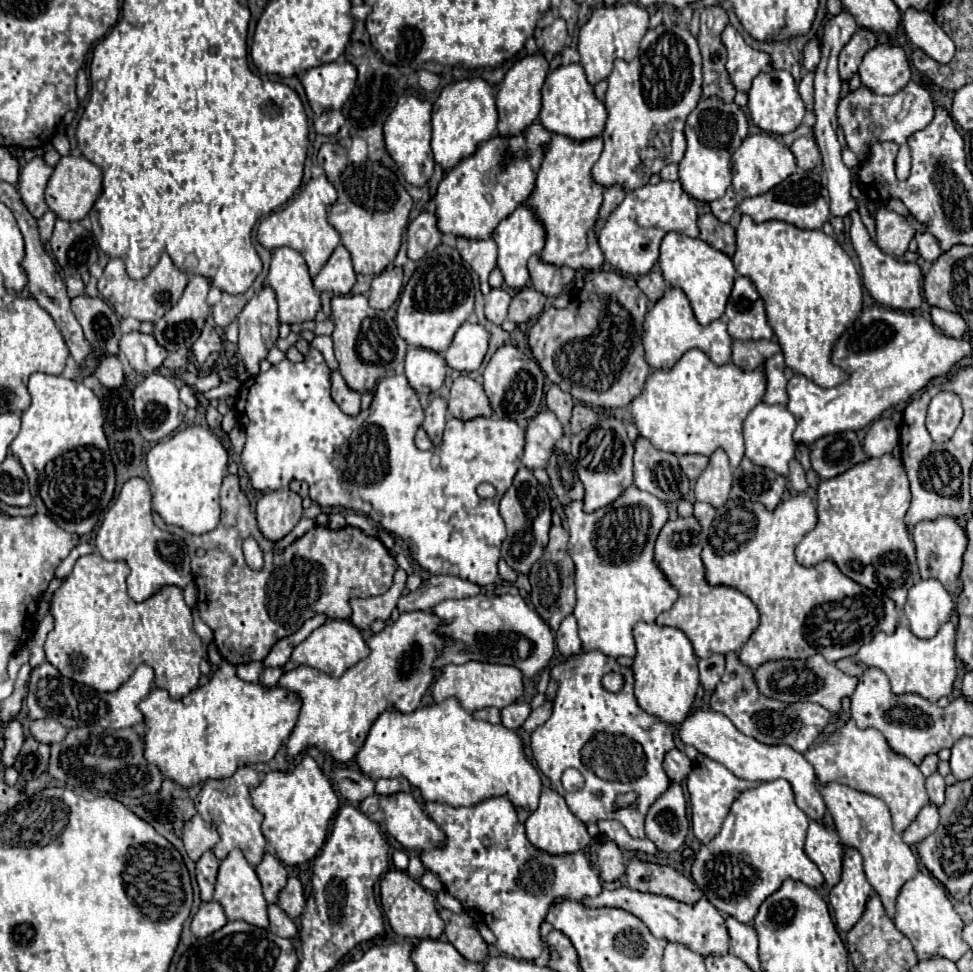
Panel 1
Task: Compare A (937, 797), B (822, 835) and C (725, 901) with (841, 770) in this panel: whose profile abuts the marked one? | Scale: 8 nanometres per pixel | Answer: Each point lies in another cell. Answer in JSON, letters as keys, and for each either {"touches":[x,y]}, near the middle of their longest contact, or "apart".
{"A":{"touches":[926,789]},"B":"apart","C":"apart"}

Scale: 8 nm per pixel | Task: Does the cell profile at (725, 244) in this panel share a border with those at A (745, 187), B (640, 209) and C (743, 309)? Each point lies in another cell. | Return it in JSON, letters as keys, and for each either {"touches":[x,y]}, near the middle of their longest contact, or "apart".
{"A":"apart","B":{"touches":[697,226]},"C":"apart"}

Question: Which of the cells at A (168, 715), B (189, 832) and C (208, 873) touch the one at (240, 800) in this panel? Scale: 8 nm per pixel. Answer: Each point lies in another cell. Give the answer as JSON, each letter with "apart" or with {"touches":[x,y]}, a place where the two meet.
{"A":{"touches":[228,777]},"B":{"touches":[212,826]},"C":{"touches":[214,854]}}

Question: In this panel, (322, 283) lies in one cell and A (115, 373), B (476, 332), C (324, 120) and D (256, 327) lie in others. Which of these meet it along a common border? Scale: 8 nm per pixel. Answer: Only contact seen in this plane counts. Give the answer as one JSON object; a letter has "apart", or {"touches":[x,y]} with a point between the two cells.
{"A":"apart","B":"apart","C":"apart","D":"apart"}

